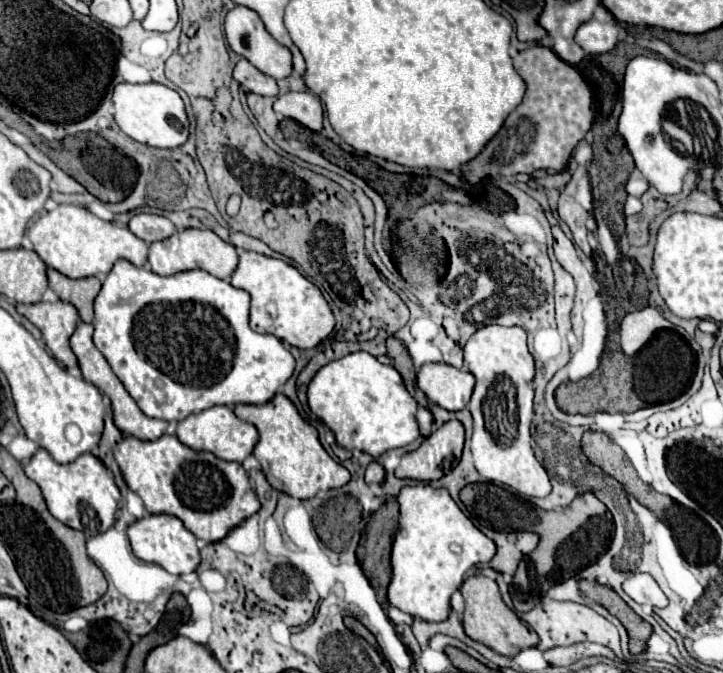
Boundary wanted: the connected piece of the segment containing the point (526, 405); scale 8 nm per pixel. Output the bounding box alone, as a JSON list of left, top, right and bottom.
[464,325,552,497]

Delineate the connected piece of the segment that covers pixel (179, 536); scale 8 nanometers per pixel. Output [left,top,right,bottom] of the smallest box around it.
[126,513,200,575]

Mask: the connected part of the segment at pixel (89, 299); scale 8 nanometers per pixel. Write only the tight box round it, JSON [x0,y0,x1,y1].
[46,267,100,323]

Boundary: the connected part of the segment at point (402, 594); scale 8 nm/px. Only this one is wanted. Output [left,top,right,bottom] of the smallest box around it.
[388,483,496,621]

